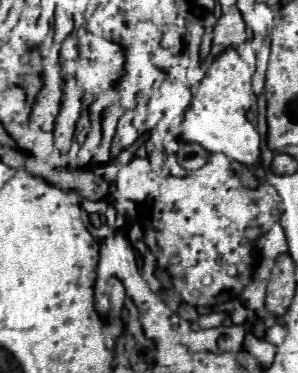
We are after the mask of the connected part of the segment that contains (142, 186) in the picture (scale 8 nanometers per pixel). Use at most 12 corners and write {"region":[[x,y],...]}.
{"region":[[133,158],[115,178],[123,198],[143,202],[149,190],[149,160]]}

